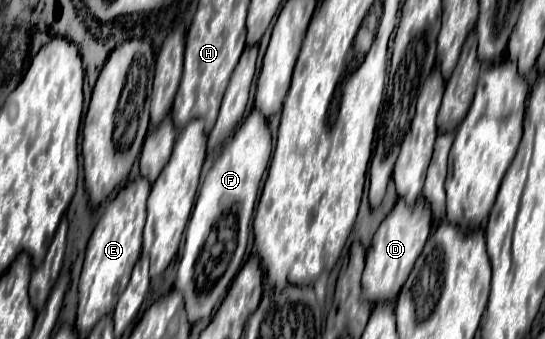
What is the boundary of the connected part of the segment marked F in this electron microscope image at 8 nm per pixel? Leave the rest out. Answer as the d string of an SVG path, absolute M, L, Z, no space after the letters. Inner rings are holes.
M252 111L246 121L236 129L236 133L232 135L232 139L224 145L224 149L220 151L214 167L208 173L208 181L202 183L198 199L196 199L196 207L192 211L190 223L186 227L186 247L180 259L180 267L178 267L178 275L176 275L176 283L174 287L184 295L186 307L188 307L188 317L190 323L196 323L202 317L208 317L218 309L218 305L224 301L236 273L240 271L242 263L244 263L244 253L246 253L246 245L248 245L248 227L250 227L250 219L252 219L252 211L256 205L256 197L258 197L258 189L260 189L260 181L264 177L264 171L268 167L270 161L270 153L272 153L272 137L270 137L270 129L268 123L264 119L264 115L260 111ZM232 207L238 207L238 215L240 217L240 235L238 235L238 247L234 251L234 257L226 269L226 273L222 275L222 279L210 289L200 289L194 283L194 269L196 269L196 261L200 257L200 251L204 249L204 243L212 231L212 227L216 225L218 219L222 219L226 213L230 213Z

